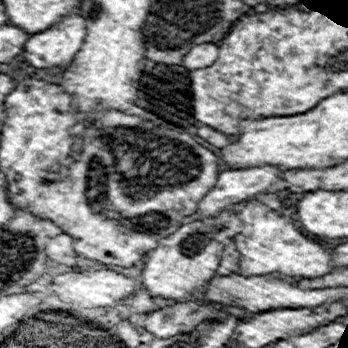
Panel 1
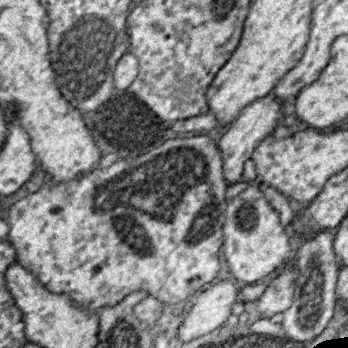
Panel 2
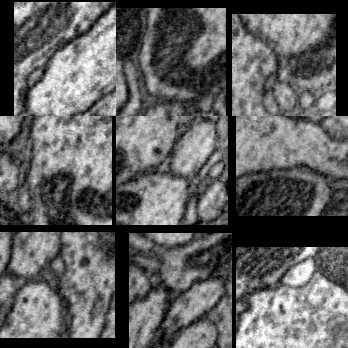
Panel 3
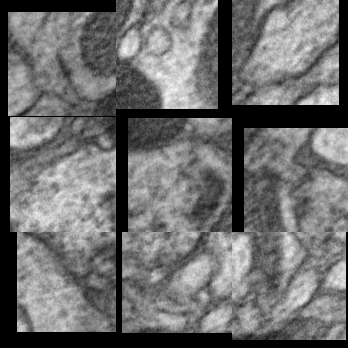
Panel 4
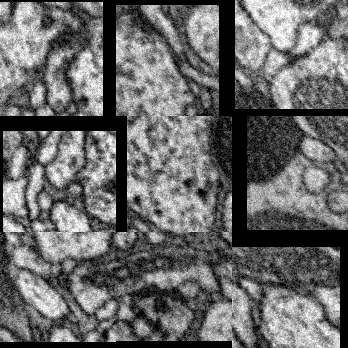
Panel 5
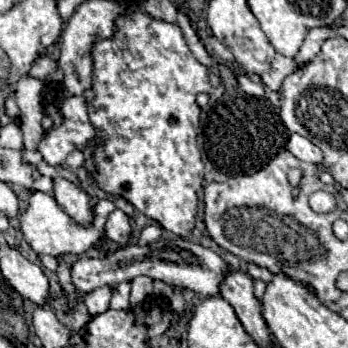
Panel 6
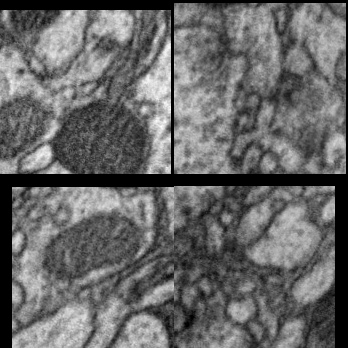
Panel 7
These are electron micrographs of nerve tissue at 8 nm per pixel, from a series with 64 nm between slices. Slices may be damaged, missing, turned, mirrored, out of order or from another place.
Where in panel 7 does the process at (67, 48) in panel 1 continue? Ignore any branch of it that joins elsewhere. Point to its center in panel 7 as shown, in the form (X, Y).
(106, 39)

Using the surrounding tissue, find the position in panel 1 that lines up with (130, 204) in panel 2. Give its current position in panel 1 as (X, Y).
(115, 156)

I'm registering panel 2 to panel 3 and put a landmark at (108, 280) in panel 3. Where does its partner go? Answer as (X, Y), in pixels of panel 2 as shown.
(317, 176)

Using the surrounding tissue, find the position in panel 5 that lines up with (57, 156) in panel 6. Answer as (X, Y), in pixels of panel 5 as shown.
(61, 188)

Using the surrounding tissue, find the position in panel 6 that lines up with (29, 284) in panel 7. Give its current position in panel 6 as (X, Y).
(329, 271)

